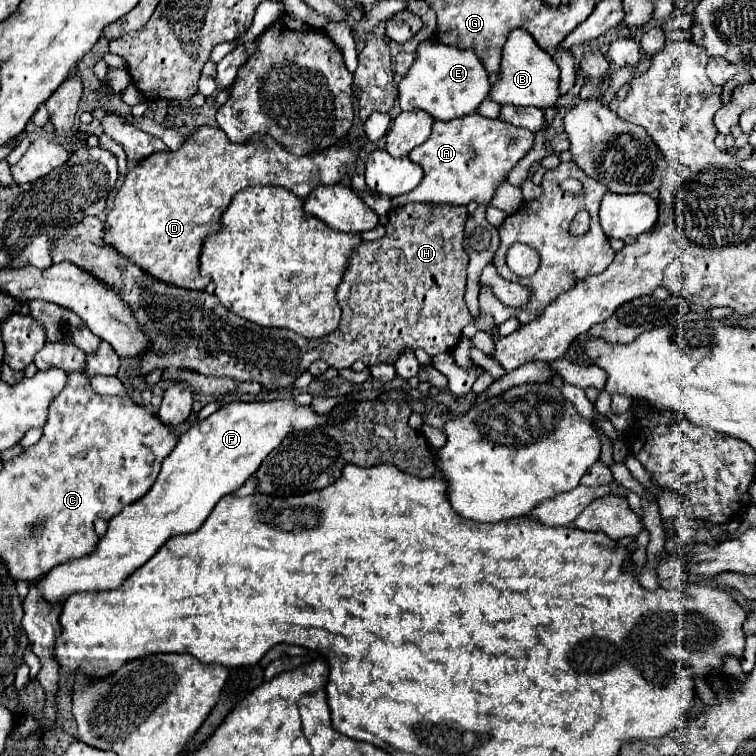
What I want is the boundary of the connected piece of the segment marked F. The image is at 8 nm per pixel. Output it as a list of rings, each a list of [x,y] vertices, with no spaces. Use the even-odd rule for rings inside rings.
[[[280,399],[280,401],[260,401],[260,403],[228,403],[220,407],[210,417],[196,421],[184,435],[180,435],[174,451],[164,459],[160,475],[152,489],[140,497],[138,501],[126,505],[118,517],[114,515],[112,521],[108,521],[108,531],[98,539],[96,549],[90,555],[64,561],[48,571],[40,581],[36,581],[36,589],[40,589],[42,597],[50,601],[52,605],[56,601],[64,601],[66,597],[80,593],[80,591],[106,591],[106,589],[118,589],[140,565],[144,565],[170,537],[180,533],[192,533],[196,531],[214,505],[224,497],[234,493],[246,479],[254,475],[254,471],[260,467],[264,457],[280,445],[280,441],[296,429],[312,429],[316,425],[324,425],[328,421],[334,421],[336,417],[332,413],[318,417],[310,407],[296,407],[292,399]]]

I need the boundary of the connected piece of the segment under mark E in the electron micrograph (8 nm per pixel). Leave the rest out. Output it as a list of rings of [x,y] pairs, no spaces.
[[[420,43],[414,65],[398,85],[398,103],[402,111],[422,109],[434,119],[450,121],[476,113],[480,103],[490,95],[492,83],[488,71],[472,47],[458,49],[442,43]]]

